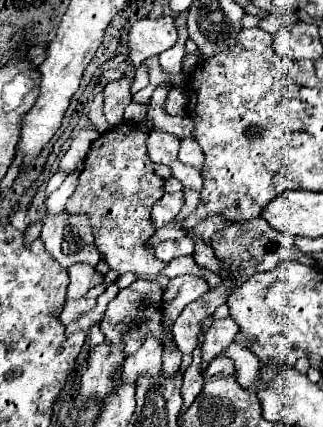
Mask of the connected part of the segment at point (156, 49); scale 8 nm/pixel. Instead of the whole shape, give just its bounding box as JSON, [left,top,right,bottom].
[128,17,178,71]

